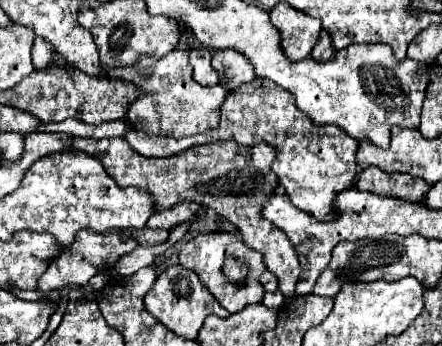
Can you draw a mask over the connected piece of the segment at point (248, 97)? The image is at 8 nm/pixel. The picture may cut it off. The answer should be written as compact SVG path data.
M254 79L248 85L242 85L240 89L226 95L226 101L220 109L220 125L214 131L214 135L216 139L232 139L240 145L256 145L260 141L274 145L276 161L272 163L272 169L278 175L280 185L286 189L286 195L290 197L292 205L310 213L316 221L332 221L332 217L336 217L336 209L334 209L336 195L350 189L358 173L356 167L358 141L348 133L344 133L344 129L340 129L338 125L312 123L310 117L306 117L304 113L300 113L300 109L296 109L296 101L286 89L282 89L280 85L268 79Z

